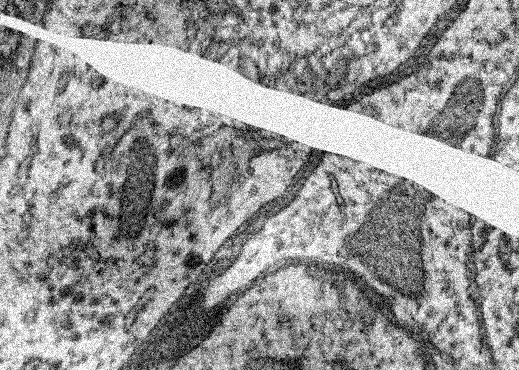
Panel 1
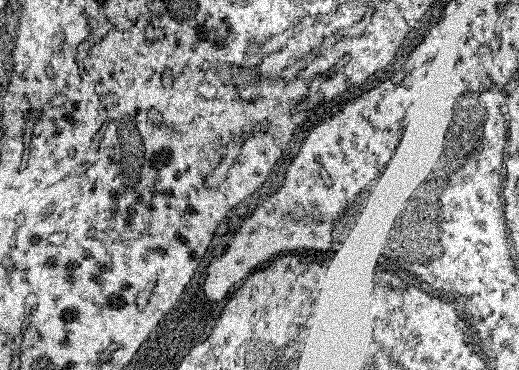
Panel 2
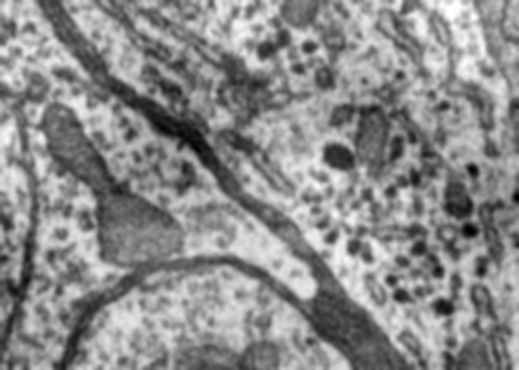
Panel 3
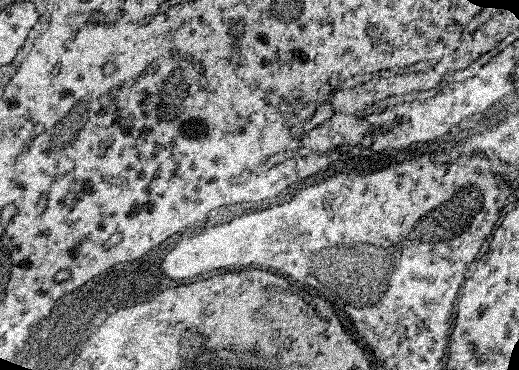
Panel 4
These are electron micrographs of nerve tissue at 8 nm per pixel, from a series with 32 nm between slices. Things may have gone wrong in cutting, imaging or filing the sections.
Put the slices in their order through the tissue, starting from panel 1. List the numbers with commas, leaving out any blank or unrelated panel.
1, 2, 3, 4

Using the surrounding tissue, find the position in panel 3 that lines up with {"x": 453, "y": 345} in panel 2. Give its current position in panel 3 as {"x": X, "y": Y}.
{"x": 96, "y": 350}

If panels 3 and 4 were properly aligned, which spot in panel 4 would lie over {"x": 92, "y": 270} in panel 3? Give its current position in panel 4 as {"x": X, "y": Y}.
{"x": 384, "y": 325}

